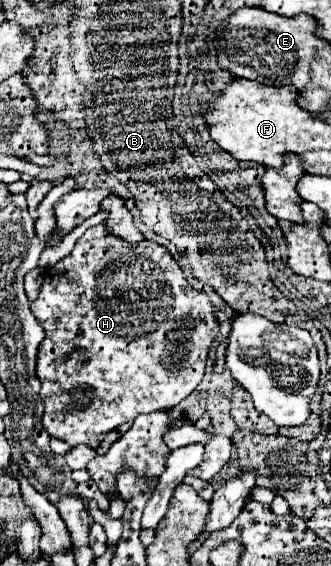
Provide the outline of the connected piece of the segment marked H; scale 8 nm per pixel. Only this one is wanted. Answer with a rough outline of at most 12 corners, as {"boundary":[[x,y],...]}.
{"boundary":[[106,223],[30,309],[42,425],[96,449],[202,381],[210,297]]}

